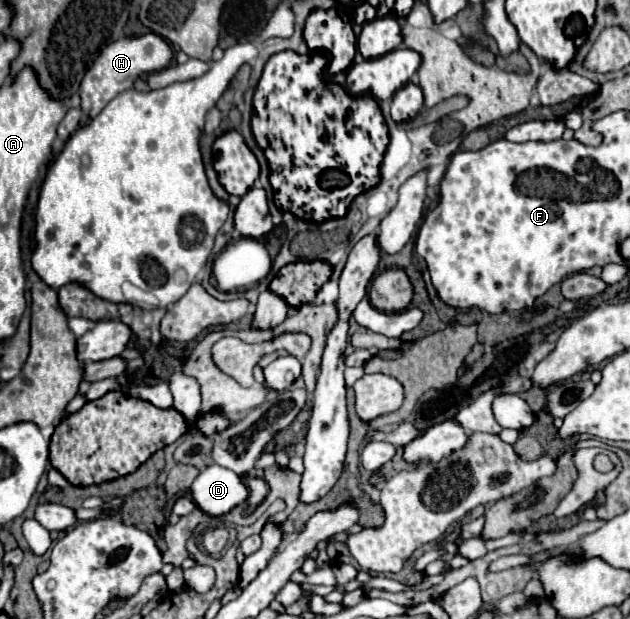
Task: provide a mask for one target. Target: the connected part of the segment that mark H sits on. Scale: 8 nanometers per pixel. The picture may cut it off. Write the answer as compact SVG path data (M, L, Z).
M146 33L138 39L128 39L122 37L114 43L110 43L108 47L104 47L104 51L100 53L100 57L94 61L94 65L88 69L88 73L82 79L82 87L80 87L80 99L82 99L82 111L88 117L96 117L106 103L116 97L118 93L132 89L134 81L142 75L142 73L150 73L150 71L158 71L168 67L172 61L172 49L170 45L154 35L154 33Z

